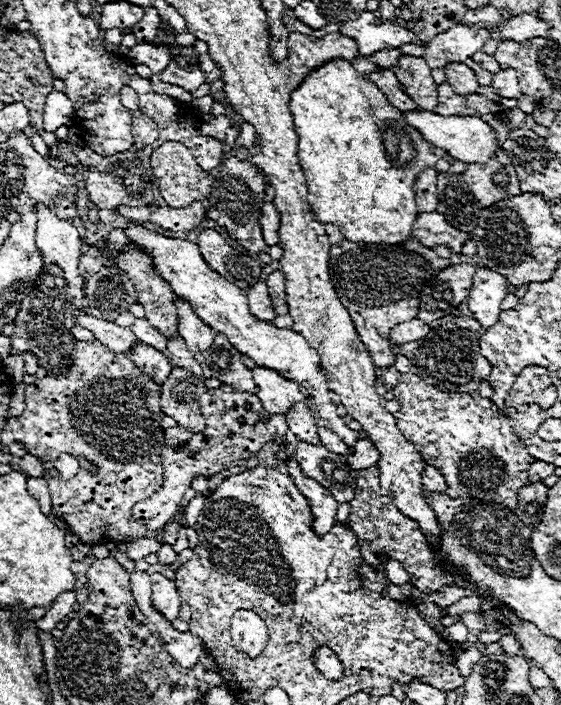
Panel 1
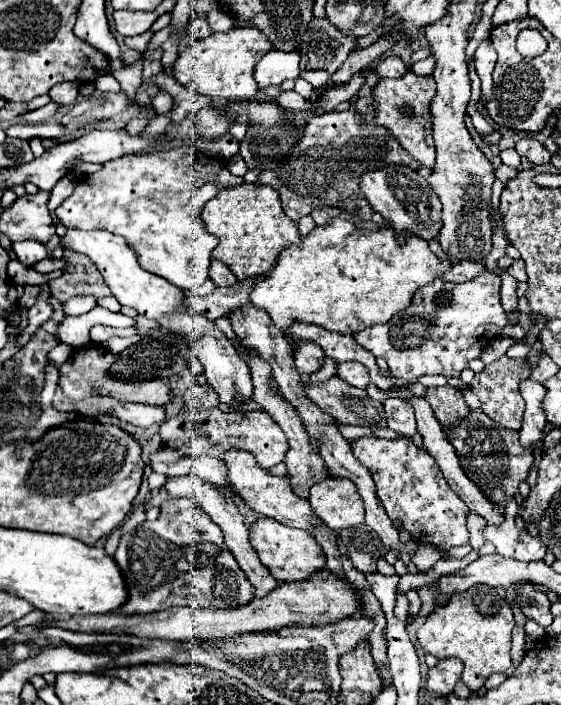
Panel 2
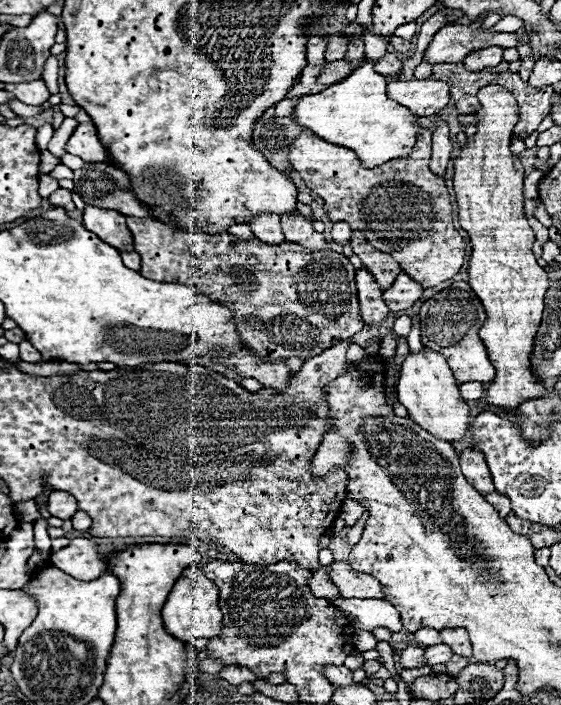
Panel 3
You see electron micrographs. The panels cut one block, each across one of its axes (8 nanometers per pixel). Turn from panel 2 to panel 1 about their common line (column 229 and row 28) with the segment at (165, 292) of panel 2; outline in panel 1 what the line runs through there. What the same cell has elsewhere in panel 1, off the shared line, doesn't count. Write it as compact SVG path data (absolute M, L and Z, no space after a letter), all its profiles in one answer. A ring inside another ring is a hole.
M362 12L356 20L340 22L338 32L346 34L348 38L354 38L358 52L362 56L370 56L384 48L400 48L400 44L406 44L406 42L416 42L424 46L424 42L420 42L414 36L414 32L406 30L400 24L392 24L390 20L384 20L384 22L380 20L376 24L374 12Z

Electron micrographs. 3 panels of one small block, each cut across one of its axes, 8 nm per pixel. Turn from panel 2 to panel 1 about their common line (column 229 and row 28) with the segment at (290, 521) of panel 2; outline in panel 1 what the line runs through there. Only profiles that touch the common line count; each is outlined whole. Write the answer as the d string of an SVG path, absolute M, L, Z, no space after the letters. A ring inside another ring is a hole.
M452 26L448 32L436 34L432 42L426 44L426 64L434 68L444 68L450 62L466 62L470 56L480 52L484 42L490 38L490 30Z

